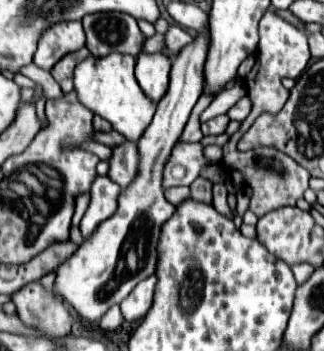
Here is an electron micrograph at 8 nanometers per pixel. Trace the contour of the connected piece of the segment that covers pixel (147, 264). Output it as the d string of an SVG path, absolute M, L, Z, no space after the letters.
M198 34L174 58L170 70L170 88L166 96L158 102L158 110L154 114L152 124L146 128L146 132L136 144L140 154L138 174L128 184L128 188L120 192L116 214L104 220L82 242L82 246L56 268L56 282L54 282L56 298L68 302L76 310L76 314L88 322L100 322L100 318L114 304L120 304L138 282L154 274L154 266L158 262L156 242L162 222L166 222L176 210L164 198L162 170L188 122L194 104L202 94L202 82L204 82L202 70L208 52L206 44L208 44L206 36Z

